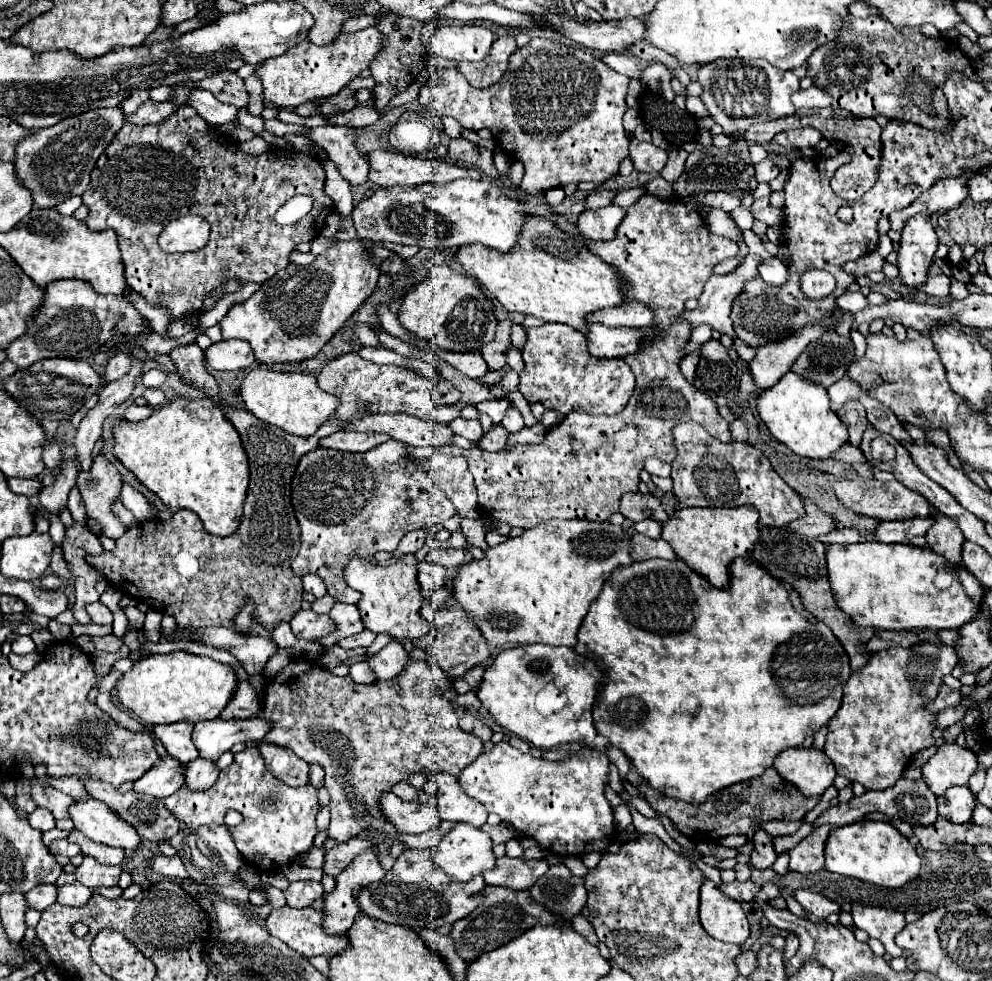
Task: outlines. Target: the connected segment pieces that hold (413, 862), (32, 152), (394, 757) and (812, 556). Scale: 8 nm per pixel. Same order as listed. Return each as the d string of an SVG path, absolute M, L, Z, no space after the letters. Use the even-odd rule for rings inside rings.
M407 849L381 881L361 889L357 901L365 915L381 919L385 923L403 927L441 927L455 923L477 909L479 899L475 895L479 895L483 889L485 881L481 875L469 883L453 881L435 865L433 849Z
M111 107L67 117L53 127L35 131L15 147L15 175L21 185L31 191L31 197L39 209L55 209L65 199L83 195L89 185L89 175L95 167L95 161L121 127L123 111Z
M293 659L275 677L265 679L267 683L263 693L263 709L259 711L257 717L271 719L273 729L269 729L269 733L261 739L261 743L287 747L303 761L317 763L325 769L325 789L331 795L331 805L329 805L331 825L327 833L339 843L357 837L363 829L371 829L371 835L373 833L397 835L399 831L383 817L383 811L379 809L379 797L383 793L389 793L395 783L407 781L409 775L417 771L429 771L429 773L443 771L457 777L483 751L483 743L475 735L463 733L463 729L459 727L459 717L455 715L451 701L441 697L441 689L431 677L431 671L425 665L425 661L411 659L403 669L403 673L405 675L399 675L393 681L359 685L349 675L335 677L313 661ZM397 683L403 687L401 693L397 691Z
M761 527L759 529L759 541L755 543L753 549L753 559L755 563L759 563L763 569L767 569L773 577L777 577L779 581L789 583L793 589L797 589L797 593L801 595L801 601L805 605L805 609L817 619L823 621L839 639L839 643L843 645L843 649L849 655L851 661L851 669L859 669L867 663L869 659L869 651L865 649L865 643L873 637L875 629L867 627L861 629L857 625L851 623L851 619L835 605L833 593L829 589L829 579L827 579L827 567L825 567L825 545L819 539L809 539L809 537L801 537L789 529L775 529L775 527Z

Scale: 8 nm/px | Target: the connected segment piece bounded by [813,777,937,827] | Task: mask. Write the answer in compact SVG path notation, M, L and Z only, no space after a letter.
M901 777L891 789L885 789L885 791L867 791L861 797L851 797L847 803L839 803L835 807L829 807L823 815L819 815L815 819L813 827L825 825L825 823L827 825L833 825L833 827L843 827L843 825L861 821L863 815L873 813L873 811L885 813L889 817L903 817L911 825L933 825L935 823L935 817L937 817L935 815L935 811L937 811L937 795L931 793L929 785L923 779L911 781L911 779L903 779Z

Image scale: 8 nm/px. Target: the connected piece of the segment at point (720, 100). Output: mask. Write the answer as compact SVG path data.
M721 59L701 65L697 77L703 87L701 101L709 111L709 117L713 117L713 121L723 127L725 135L749 129L753 123L775 121L795 113L791 95L799 89L799 79L793 75L793 71L779 71L763 59L759 59L757 65L743 65L737 59Z

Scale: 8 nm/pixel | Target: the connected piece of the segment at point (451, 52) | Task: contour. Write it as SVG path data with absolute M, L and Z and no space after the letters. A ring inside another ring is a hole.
M441 25L428 41L428 52L451 61L481 61L495 35L485 25Z

